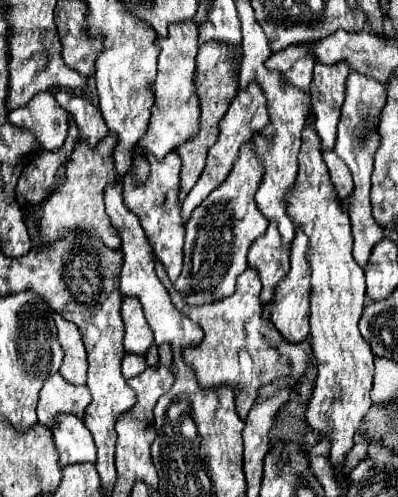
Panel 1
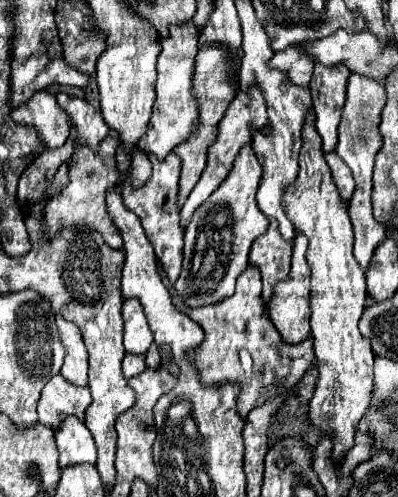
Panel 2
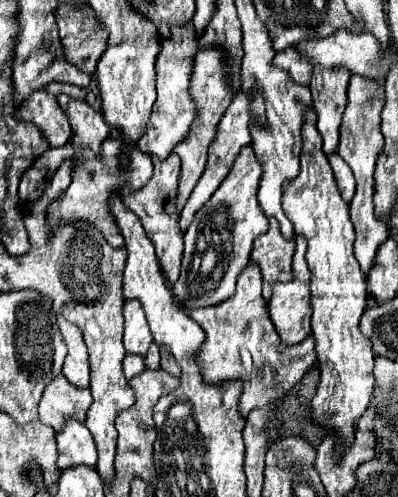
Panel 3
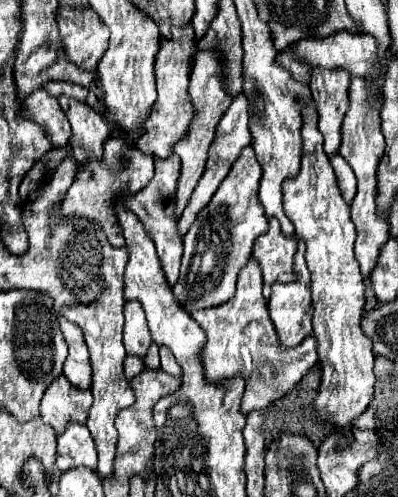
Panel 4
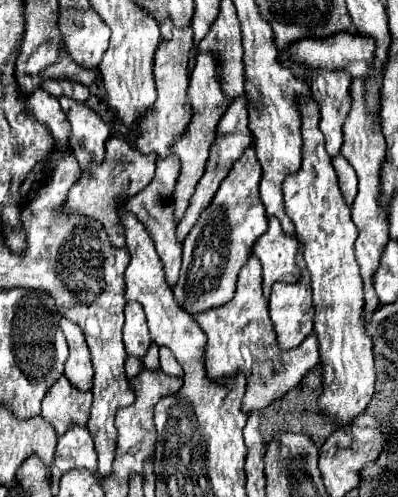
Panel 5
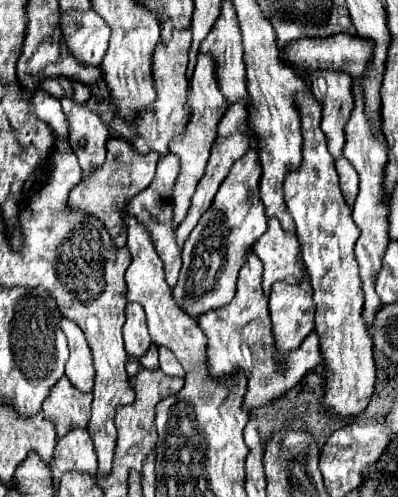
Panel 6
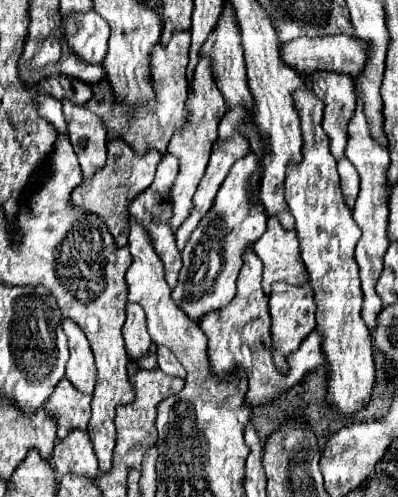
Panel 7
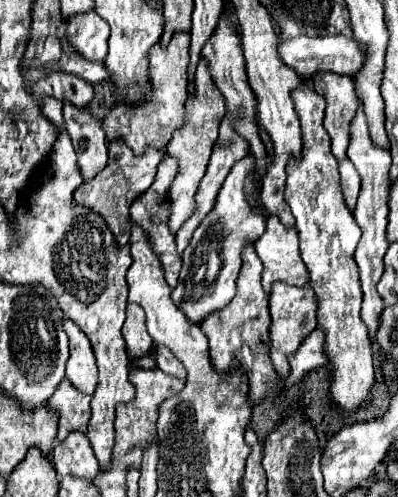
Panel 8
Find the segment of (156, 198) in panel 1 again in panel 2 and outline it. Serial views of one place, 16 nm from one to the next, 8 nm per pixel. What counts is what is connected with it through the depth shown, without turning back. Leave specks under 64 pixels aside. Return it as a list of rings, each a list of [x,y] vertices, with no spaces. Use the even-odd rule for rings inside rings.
[[[170,152],[164,160],[158,160],[156,156],[148,156],[148,158],[152,164],[152,176],[140,188],[134,188],[130,178],[124,180],[124,188],[122,188],[124,206],[140,218],[142,228],[146,230],[146,236],[154,246],[156,258],[160,260],[170,282],[174,284],[176,278],[180,276],[182,246],[184,246],[184,228],[180,228],[180,208],[178,208],[178,180],[180,180],[178,176],[180,176],[182,162],[174,152]]]

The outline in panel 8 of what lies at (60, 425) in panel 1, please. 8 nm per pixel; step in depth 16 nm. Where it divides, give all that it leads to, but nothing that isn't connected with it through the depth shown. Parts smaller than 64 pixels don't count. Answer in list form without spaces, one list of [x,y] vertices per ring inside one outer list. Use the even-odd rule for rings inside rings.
[[[70,432],[62,442],[58,442],[52,450],[52,464],[58,476],[74,474],[90,480],[100,470],[86,432]]]

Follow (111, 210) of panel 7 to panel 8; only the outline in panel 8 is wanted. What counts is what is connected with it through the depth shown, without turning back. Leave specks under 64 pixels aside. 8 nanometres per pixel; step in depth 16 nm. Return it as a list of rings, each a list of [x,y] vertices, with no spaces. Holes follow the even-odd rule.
[[[112,140],[108,144],[108,164],[106,164],[106,168],[100,170],[92,180],[84,180],[84,184],[80,188],[76,188],[74,202],[80,204],[82,208],[98,212],[106,220],[110,232],[116,236],[116,244],[126,246],[128,238],[130,238],[128,206],[132,204],[132,200],[136,196],[140,196],[142,192],[146,192],[150,188],[150,184],[154,182],[156,166],[160,164],[160,160],[164,156],[166,156],[166,152],[156,150],[156,148],[146,148],[146,152],[142,156],[136,156],[124,140]]]

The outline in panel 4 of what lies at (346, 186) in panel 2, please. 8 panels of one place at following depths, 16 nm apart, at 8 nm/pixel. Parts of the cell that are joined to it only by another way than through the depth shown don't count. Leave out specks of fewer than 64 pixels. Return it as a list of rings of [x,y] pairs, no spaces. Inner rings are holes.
[[[330,156],[330,164],[336,172],[336,180],[338,180],[338,188],[344,196],[344,200],[350,204],[352,202],[352,196],[356,194],[356,178],[354,178],[354,172],[352,168],[348,166],[348,162],[342,158],[342,156]]]

